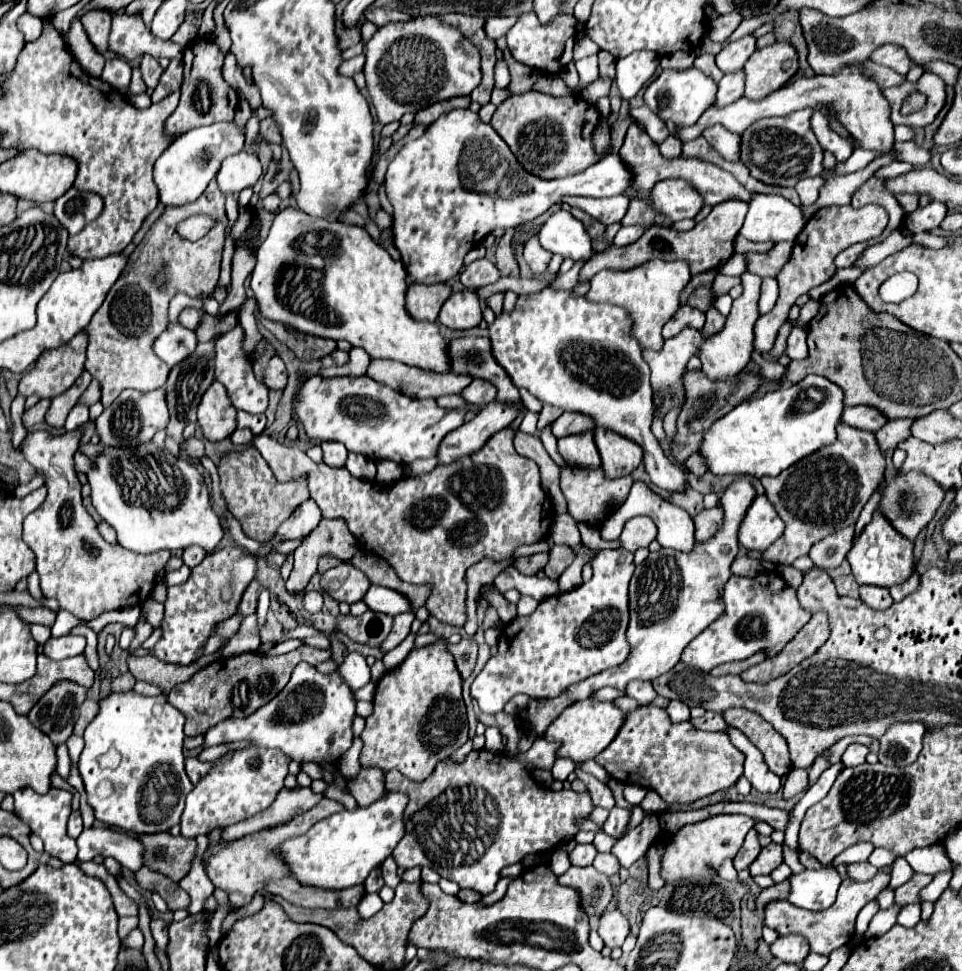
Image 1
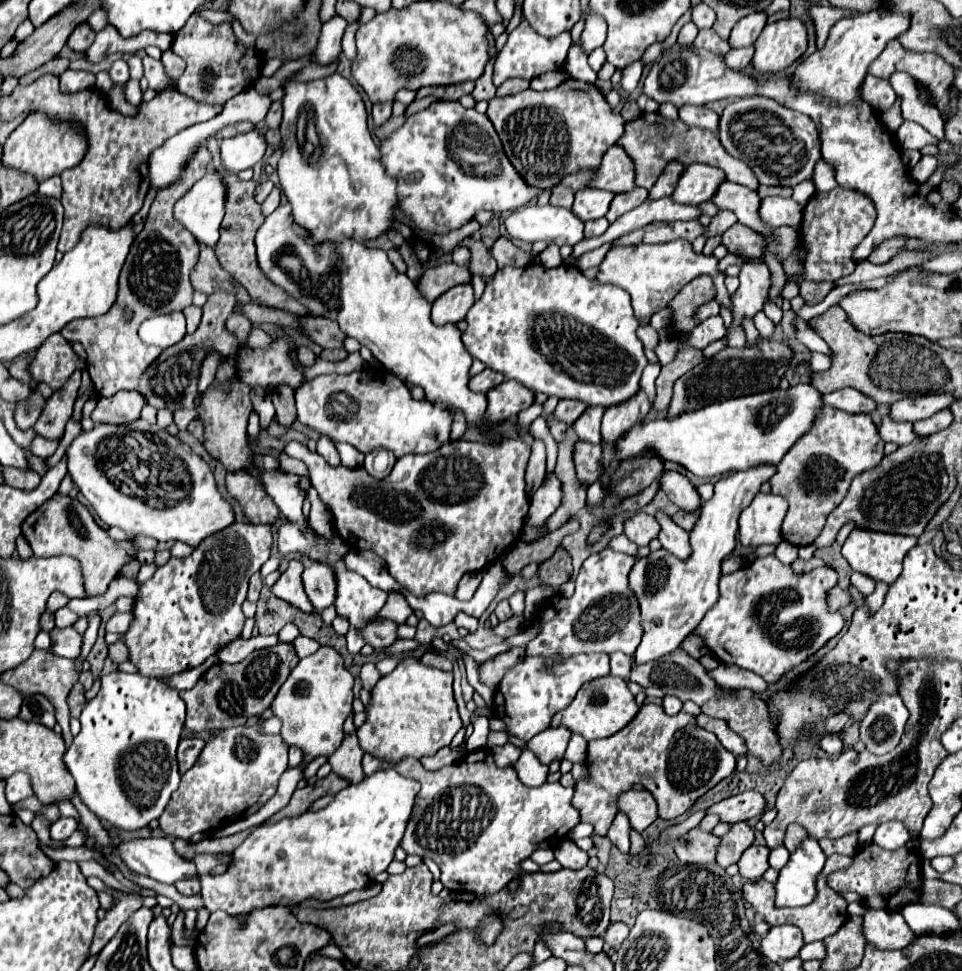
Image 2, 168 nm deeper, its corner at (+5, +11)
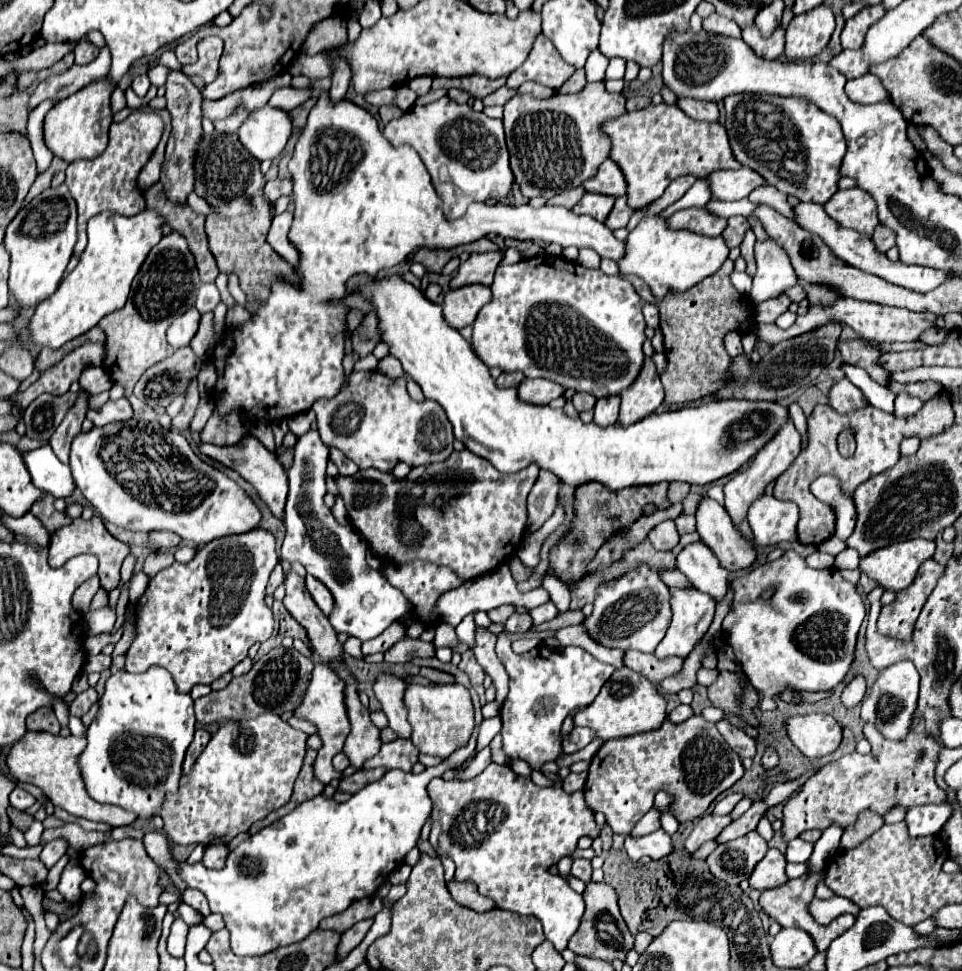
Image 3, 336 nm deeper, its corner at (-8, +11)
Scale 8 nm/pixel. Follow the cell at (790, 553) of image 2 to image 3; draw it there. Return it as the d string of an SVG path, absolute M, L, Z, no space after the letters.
M816 551L816 553L812 553L810 557L806 557L806 563L808 563L810 567L814 567L814 569L828 569L828 567L834 565L834 557L828 555L828 553Z

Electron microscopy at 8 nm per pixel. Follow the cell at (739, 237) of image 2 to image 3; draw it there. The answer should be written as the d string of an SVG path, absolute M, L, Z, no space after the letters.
M748 229L746 237L744 237L742 245L740 245L740 251L742 251L742 257L744 257L746 265L748 265L746 273L748 273L750 277L754 277L754 273L756 273L756 261L754 261L754 243L756 243L756 237L754 237L754 233Z

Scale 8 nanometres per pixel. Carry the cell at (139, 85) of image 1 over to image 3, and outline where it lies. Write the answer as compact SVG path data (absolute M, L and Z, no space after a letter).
M160 63L148 69L148 77L150 77L152 85L156 85L156 87L162 87L162 85L166 83L168 73L170 73L170 69L168 69L168 67L164 67L164 65L160 65Z

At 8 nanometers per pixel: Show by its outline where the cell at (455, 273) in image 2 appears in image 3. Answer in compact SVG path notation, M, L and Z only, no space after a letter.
M488 251L488 253L472 253L468 261L460 265L460 271L450 283L450 289L464 287L470 283L482 283L482 285L492 285L494 281L494 271L500 265L504 257L504 251Z

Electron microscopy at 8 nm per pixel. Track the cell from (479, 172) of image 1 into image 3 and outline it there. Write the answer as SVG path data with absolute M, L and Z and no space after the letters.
M442 97L442 99L428 103L428 105L414 105L402 117L392 119L382 133L386 133L384 137L392 145L408 143L418 151L428 173L432 175L432 185L436 187L438 195L444 201L446 217L462 217L466 213L468 205L474 201L486 201L486 199L502 201L508 195L508 191L512 189L514 177L510 173L502 121L490 119L484 113L476 113L470 105L460 105L460 103L452 101L450 97Z

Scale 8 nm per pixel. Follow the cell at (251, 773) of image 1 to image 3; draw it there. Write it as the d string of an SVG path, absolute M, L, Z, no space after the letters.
M262 713L248 721L222 723L218 731L212 733L192 771L180 779L178 793L168 793L164 797L160 817L164 819L166 837L178 845L228 845L238 833L246 833L252 823L264 819L268 813L280 809L290 801L292 787L306 753L306 739L306 733L292 729L274 713Z

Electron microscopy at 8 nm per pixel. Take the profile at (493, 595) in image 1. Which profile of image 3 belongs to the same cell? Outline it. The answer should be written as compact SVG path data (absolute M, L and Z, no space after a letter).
M514 613L504 627L508 633L526 633L532 627L532 617L528 613Z

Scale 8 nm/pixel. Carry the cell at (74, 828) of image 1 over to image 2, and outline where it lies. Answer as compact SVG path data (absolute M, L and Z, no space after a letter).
M59 817L53 825L51 825L51 839L55 841L65 841L73 831L77 831L79 823L73 817Z

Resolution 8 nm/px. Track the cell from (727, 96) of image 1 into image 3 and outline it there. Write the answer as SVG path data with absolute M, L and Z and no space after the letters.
M746 25L742 29L742 39L754 49L754 53L768 59L778 59L784 53L784 43L786 43L784 35L786 29L782 25L776 27L776 31L770 37L764 37L756 25Z

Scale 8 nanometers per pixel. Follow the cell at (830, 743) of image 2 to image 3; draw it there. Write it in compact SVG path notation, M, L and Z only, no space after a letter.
M792 715L784 723L792 745L808 759L830 755L842 743L842 727L832 715Z

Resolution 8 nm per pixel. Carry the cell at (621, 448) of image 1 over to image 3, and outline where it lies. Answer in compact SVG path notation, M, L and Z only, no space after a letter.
M650 357L644 359L644 365L636 381L630 387L626 387L620 393L620 397L622 397L620 419L618 419L620 425L630 425L634 421L640 421L642 417L648 417L662 405L664 401L662 383L660 383L656 365Z

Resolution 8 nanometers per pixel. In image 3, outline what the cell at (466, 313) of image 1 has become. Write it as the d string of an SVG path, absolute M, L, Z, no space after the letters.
M466 285L460 289L450 289L442 303L444 319L450 327L460 331L462 327L474 323L478 311L490 301L490 297L492 293L486 285Z

